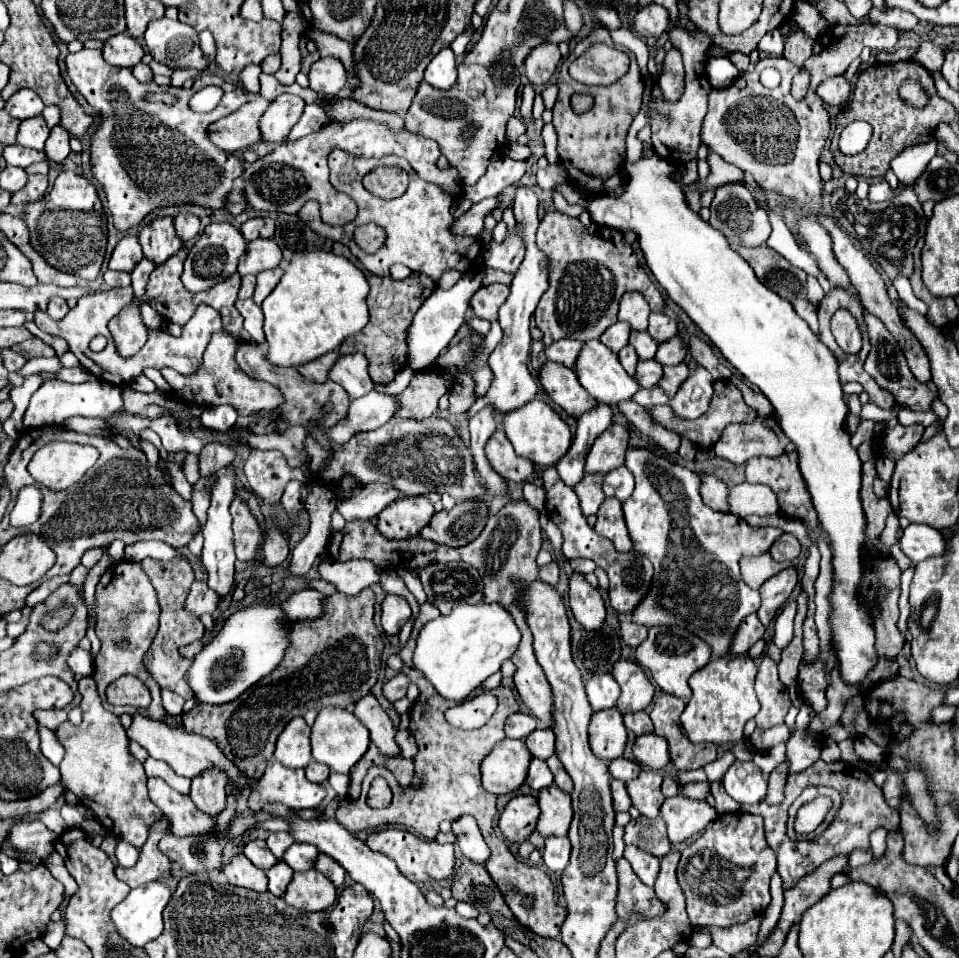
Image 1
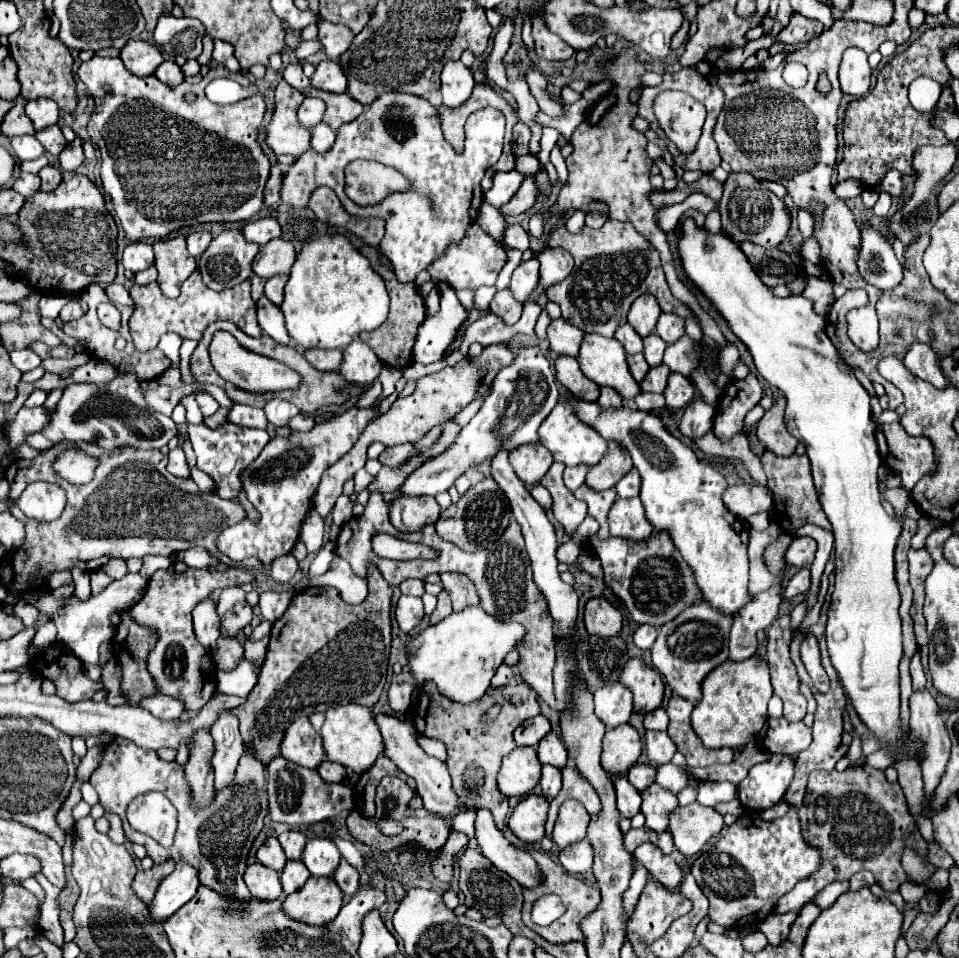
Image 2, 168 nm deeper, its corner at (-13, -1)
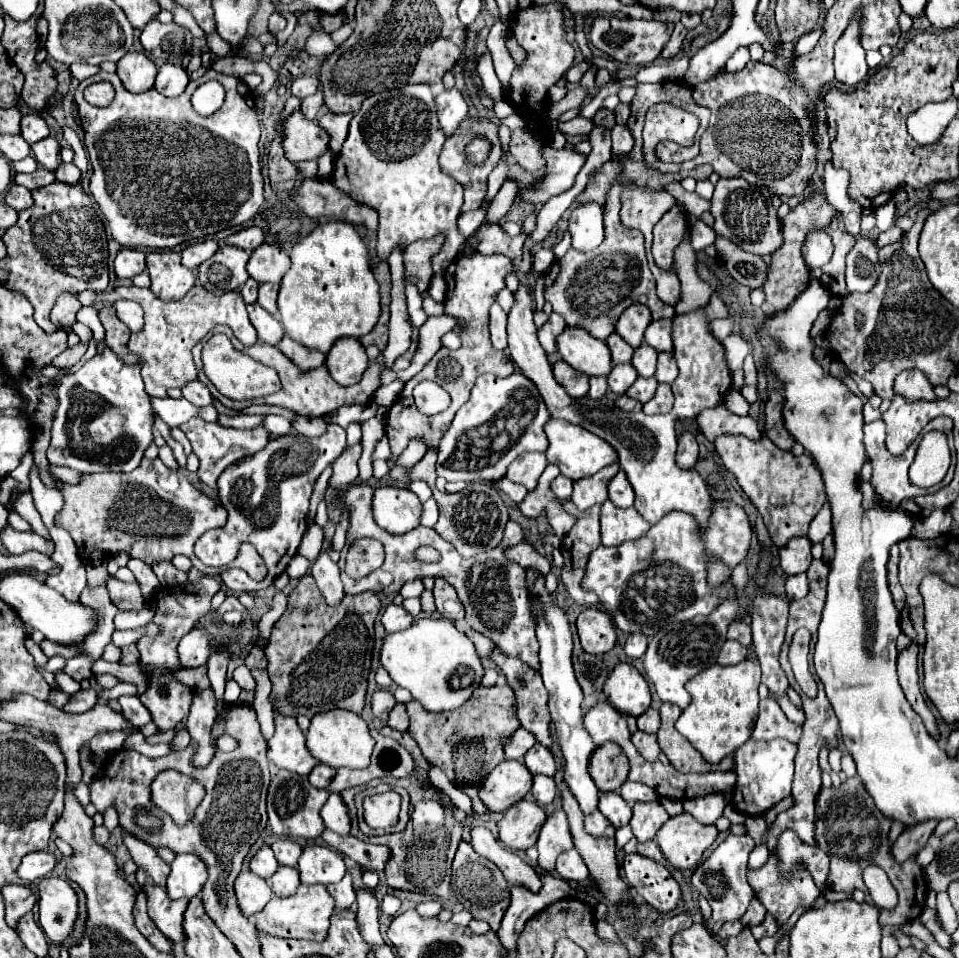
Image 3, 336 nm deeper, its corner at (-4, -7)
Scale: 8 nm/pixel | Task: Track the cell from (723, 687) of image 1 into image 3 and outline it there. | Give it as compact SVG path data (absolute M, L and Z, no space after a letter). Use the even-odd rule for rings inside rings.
M743 660L735 666L713 664L685 684L693 700L679 716L675 728L701 752L705 760L709 760L709 764L717 764L749 740L759 710L759 682L759 664L755 660Z

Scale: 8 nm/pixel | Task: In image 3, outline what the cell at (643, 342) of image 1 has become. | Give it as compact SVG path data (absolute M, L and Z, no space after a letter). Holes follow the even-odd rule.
M641 344L635 354L631 364L635 366L635 370L639 372L639 376L649 378L655 374L655 362L657 362L657 350L653 350L649 344Z

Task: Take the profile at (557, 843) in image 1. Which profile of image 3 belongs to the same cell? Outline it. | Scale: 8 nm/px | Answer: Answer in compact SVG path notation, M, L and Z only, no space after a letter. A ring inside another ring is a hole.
M577 848L567 850L557 858L555 872L557 872L557 876L561 876L563 880L569 880L569 882L581 882L581 880L589 878L589 870L587 870L583 858L579 858Z

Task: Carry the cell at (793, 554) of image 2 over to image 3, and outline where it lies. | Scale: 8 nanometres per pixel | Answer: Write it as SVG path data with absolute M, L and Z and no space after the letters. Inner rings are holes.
M791 538L783 548L779 548L779 558L787 576L807 572L811 564L811 542L807 538Z

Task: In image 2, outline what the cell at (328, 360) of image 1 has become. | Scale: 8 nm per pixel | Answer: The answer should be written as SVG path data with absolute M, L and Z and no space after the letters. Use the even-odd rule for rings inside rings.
M310 348L304 352L306 360L322 370L322 372L330 372L330 370L338 370L340 362L342 362L342 352L340 350L320 350L320 348Z

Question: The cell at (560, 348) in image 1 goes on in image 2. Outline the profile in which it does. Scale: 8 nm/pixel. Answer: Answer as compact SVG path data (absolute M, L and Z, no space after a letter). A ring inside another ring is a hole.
M564 318L552 320L548 326L548 340L550 340L550 350L558 356L568 354L568 356L578 356L578 344L582 344L582 332L580 328L572 326Z

